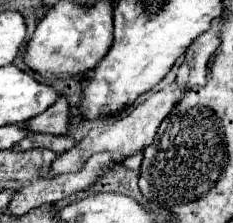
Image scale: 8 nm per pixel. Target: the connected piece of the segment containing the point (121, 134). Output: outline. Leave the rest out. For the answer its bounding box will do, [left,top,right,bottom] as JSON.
[52,83,184,173]

